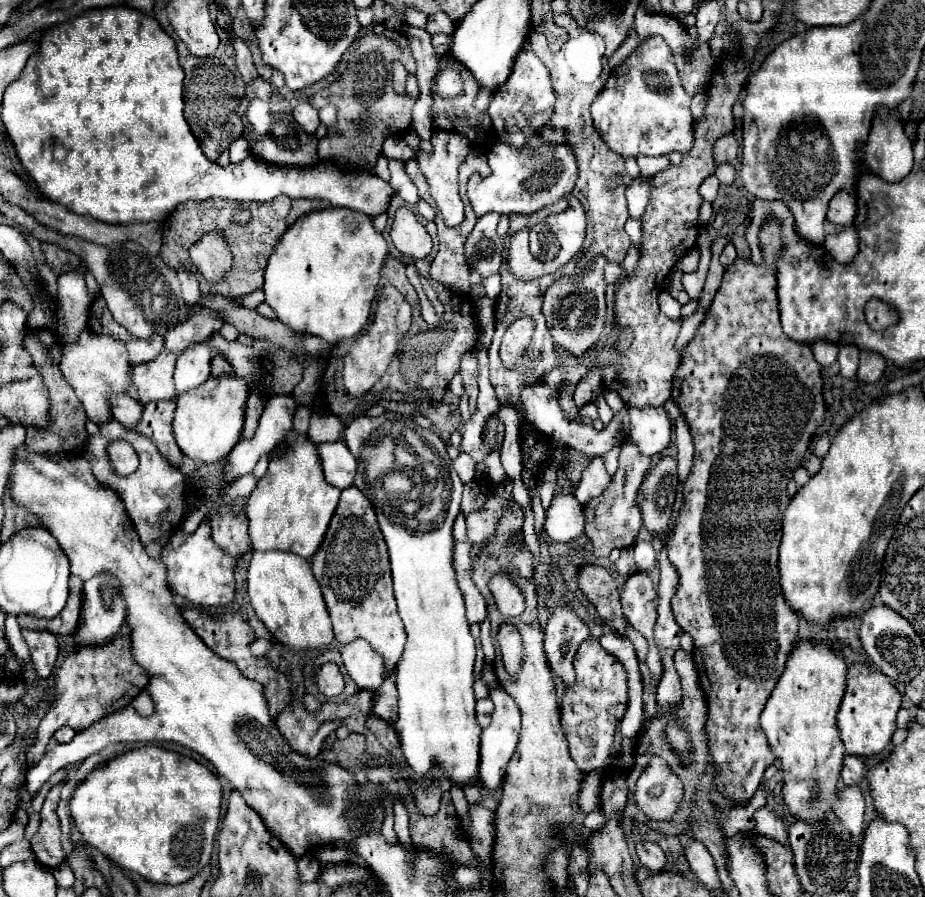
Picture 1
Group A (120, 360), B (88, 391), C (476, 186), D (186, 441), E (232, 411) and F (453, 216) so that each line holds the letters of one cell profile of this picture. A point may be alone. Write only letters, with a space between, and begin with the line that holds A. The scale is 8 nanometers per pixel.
A B
C
D E
F

